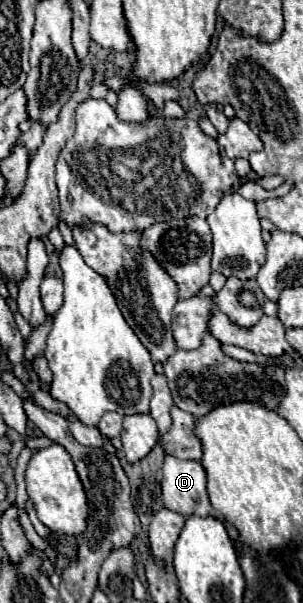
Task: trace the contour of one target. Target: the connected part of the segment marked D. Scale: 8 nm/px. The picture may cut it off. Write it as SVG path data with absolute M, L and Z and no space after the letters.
M165 455L163 481L161 481L165 507L185 517L213 515L213 507L209 503L205 485L207 485L207 473L199 461Z

